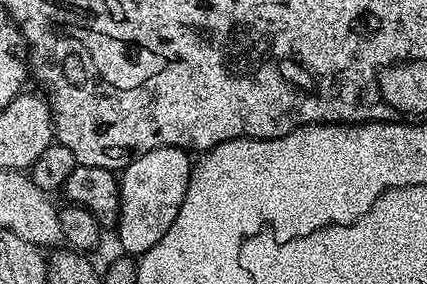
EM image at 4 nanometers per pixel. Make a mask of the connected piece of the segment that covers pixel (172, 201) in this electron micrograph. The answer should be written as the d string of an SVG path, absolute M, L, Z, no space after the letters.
M160 147L130 158L124 164L125 172L120 172L121 210L115 230L121 238L122 247L130 256L140 257L159 241L159 237L170 234L171 221L179 214L179 205L187 197L189 177L194 164L189 163L190 152L184 147Z

